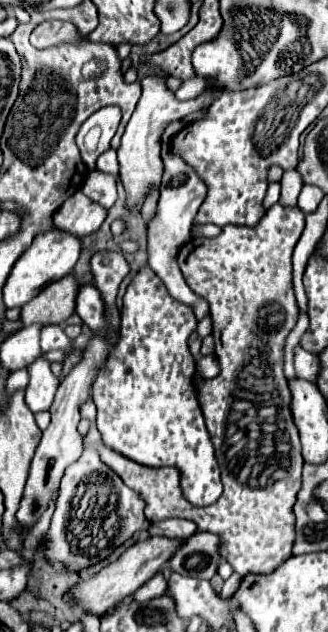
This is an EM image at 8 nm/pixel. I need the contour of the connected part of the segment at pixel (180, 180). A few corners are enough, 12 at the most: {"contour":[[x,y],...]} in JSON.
{"contour":[[165,151],[157,215],[149,223],[149,267],[195,311],[205,299],[185,283],[177,253],[205,201],[203,179]]}

